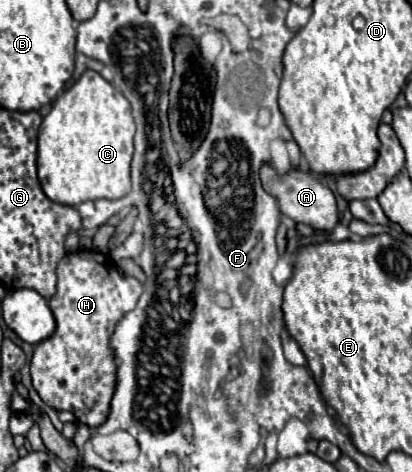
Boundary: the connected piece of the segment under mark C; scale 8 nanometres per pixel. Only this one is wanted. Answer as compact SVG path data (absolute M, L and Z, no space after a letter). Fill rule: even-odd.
M83 71L83 75L63 91L53 109L47 113L39 127L39 147L37 147L37 173L43 193L61 205L79 205L83 201L95 199L119 199L131 191L131 157L133 157L133 135L135 123L131 117L131 105L107 79L97 71Z

